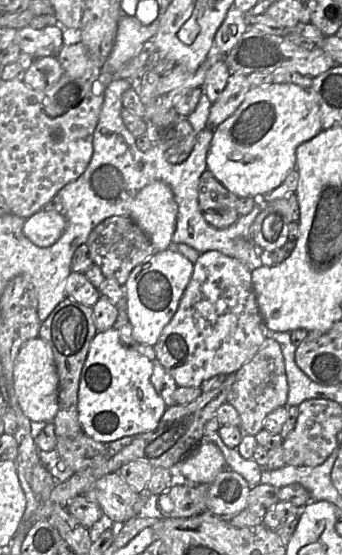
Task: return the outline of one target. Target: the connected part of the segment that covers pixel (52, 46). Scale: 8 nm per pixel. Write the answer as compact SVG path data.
M47 25L40 29L29 26L17 29L16 43L21 51L28 53L33 58L43 56L56 57L64 44L62 28L57 25Z

